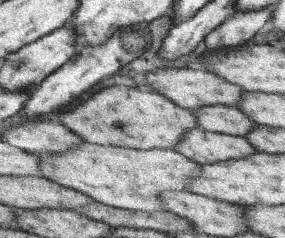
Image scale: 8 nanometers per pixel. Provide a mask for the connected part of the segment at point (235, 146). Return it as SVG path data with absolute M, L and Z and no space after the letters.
M196 128L184 135L181 144L173 147L177 153L201 165L217 164L221 161L249 158L256 153L245 136L231 136Z

